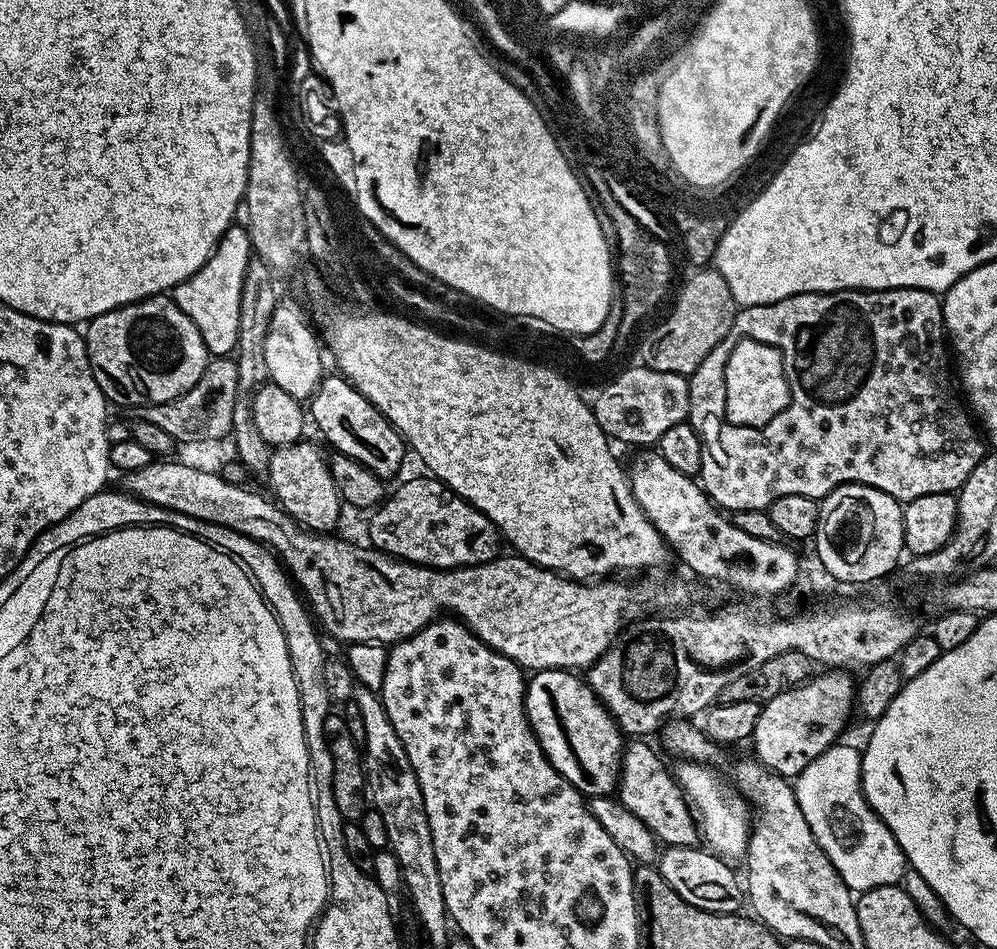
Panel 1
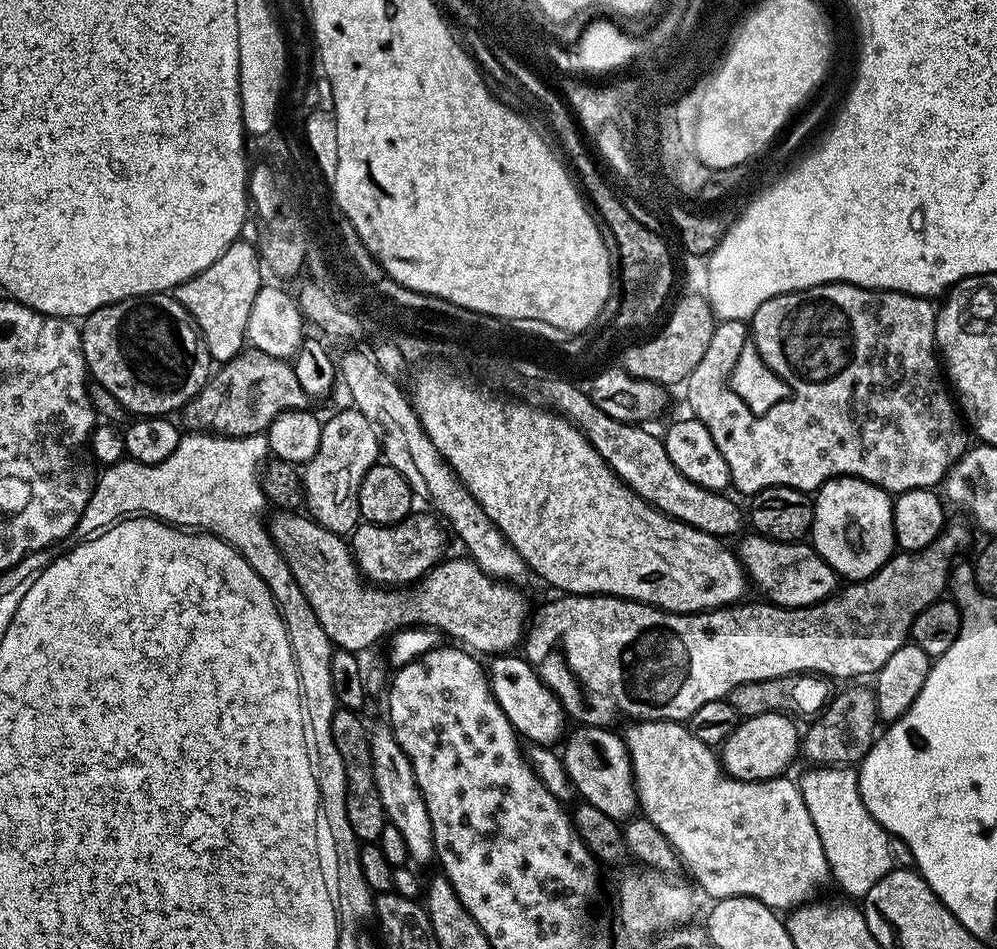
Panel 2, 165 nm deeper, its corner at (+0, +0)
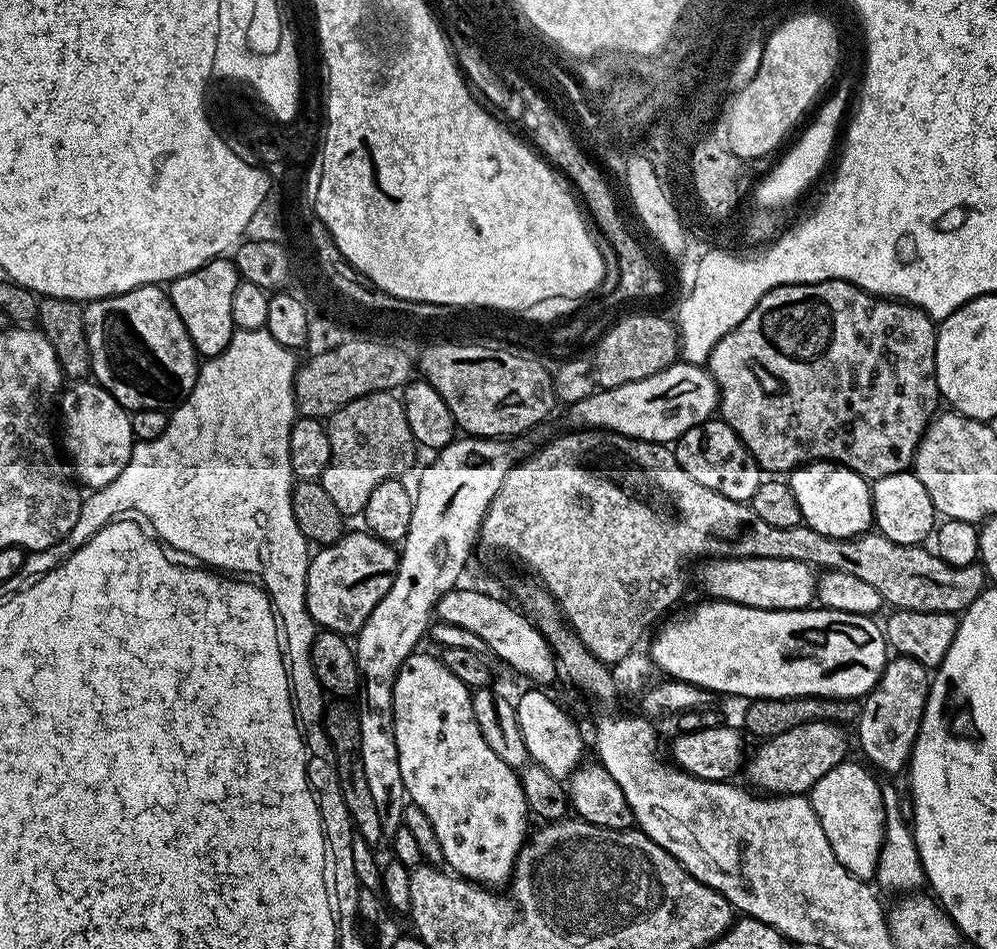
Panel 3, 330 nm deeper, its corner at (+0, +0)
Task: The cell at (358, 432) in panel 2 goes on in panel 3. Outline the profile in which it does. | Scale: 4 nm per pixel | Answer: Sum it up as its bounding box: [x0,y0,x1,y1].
[320,391,418,518]

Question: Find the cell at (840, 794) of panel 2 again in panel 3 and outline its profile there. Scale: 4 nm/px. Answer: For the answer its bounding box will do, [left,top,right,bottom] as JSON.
[810,763,884,882]

